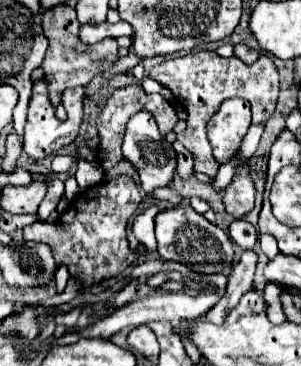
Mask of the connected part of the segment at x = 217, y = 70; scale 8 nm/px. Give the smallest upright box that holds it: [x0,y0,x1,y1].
[148,51,278,177]

